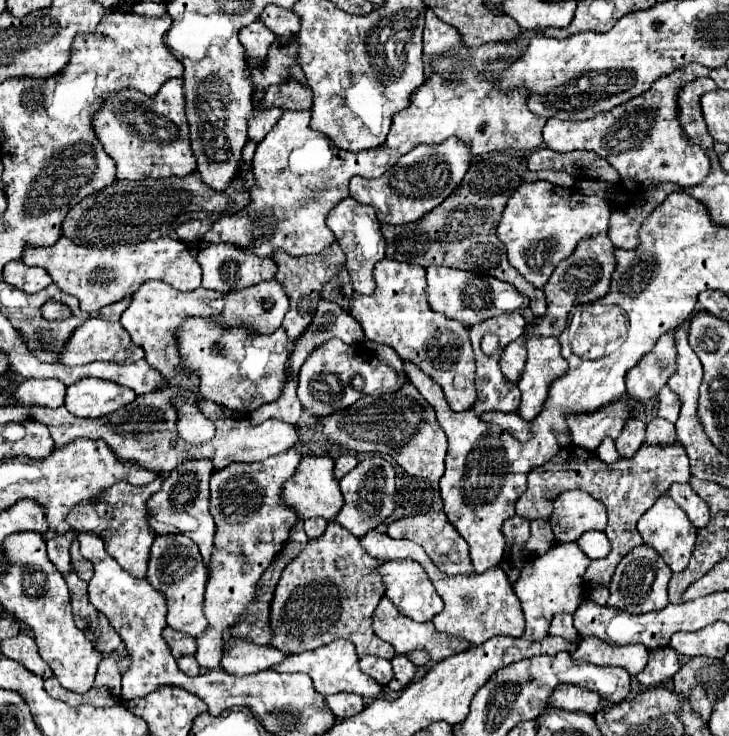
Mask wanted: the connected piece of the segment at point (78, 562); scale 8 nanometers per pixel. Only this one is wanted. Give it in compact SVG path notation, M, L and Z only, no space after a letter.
M74 540L72 546L70 546L70 558L72 558L72 568L78 574L78 578L82 578L84 582L90 582L90 578L92 578L92 564L86 558L82 558L82 554L78 550L78 540Z

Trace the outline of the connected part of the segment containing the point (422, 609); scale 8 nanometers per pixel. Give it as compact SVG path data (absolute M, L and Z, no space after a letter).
M388 560L380 566L376 566L374 574L380 574L380 578L384 582L386 598L390 598L394 602L394 606L400 610L400 614L404 614L408 618L414 618L416 622L428 622L436 614L440 614L440 610L444 608L442 598L436 594L428 574L414 560Z

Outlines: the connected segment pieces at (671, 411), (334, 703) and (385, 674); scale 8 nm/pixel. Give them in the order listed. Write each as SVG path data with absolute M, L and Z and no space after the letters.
M664 386L658 392L658 414L670 422L676 422L680 414L680 398L676 398L676 392L670 386Z
M336 693L326 696L326 706L332 710L334 720L344 720L356 716L364 710L364 700L354 693Z
M366 654L364 658L360 658L360 668L382 686L386 686L392 680L392 664L386 658L376 658L372 654Z

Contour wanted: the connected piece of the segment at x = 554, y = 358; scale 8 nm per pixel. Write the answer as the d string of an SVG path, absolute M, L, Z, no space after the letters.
M528 320L528 324L526 324L526 342L524 342L524 348L528 352L528 358L526 358L526 364L524 364L524 372L522 372L520 380L518 380L518 388L522 392L522 402L520 402L518 414L526 422L530 422L542 410L552 380L558 378L558 376L562 376L568 370L568 362L564 362L564 358L560 354L558 338L554 338L554 336L536 336L534 334L534 320Z

